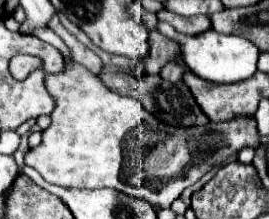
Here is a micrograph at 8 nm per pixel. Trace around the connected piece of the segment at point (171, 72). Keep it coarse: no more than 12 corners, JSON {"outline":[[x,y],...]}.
{"outline":[[166,63],[160,69],[160,77],[176,83],[186,67]]}

